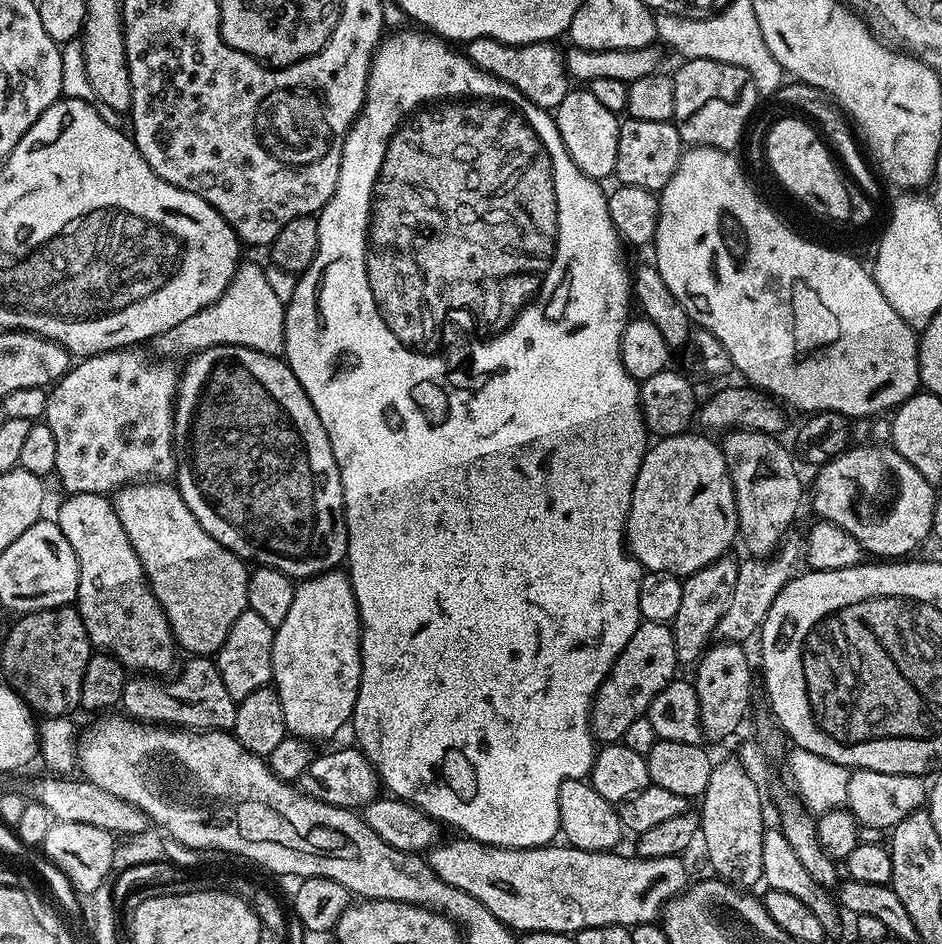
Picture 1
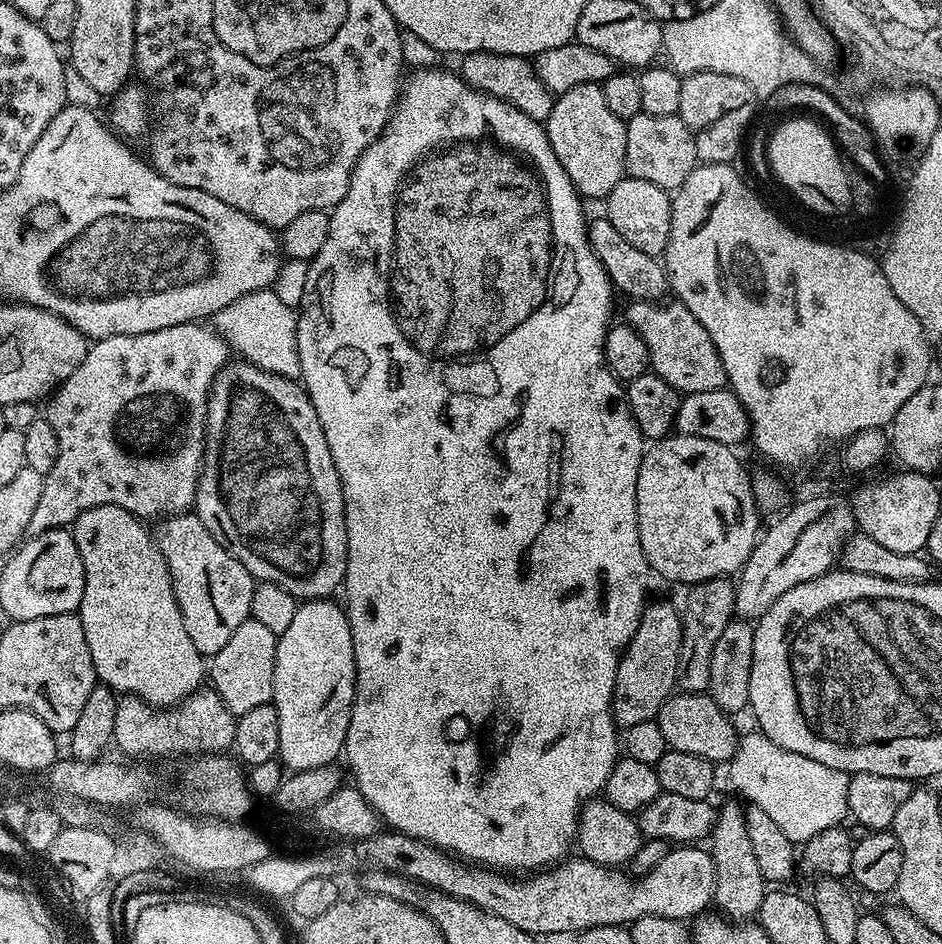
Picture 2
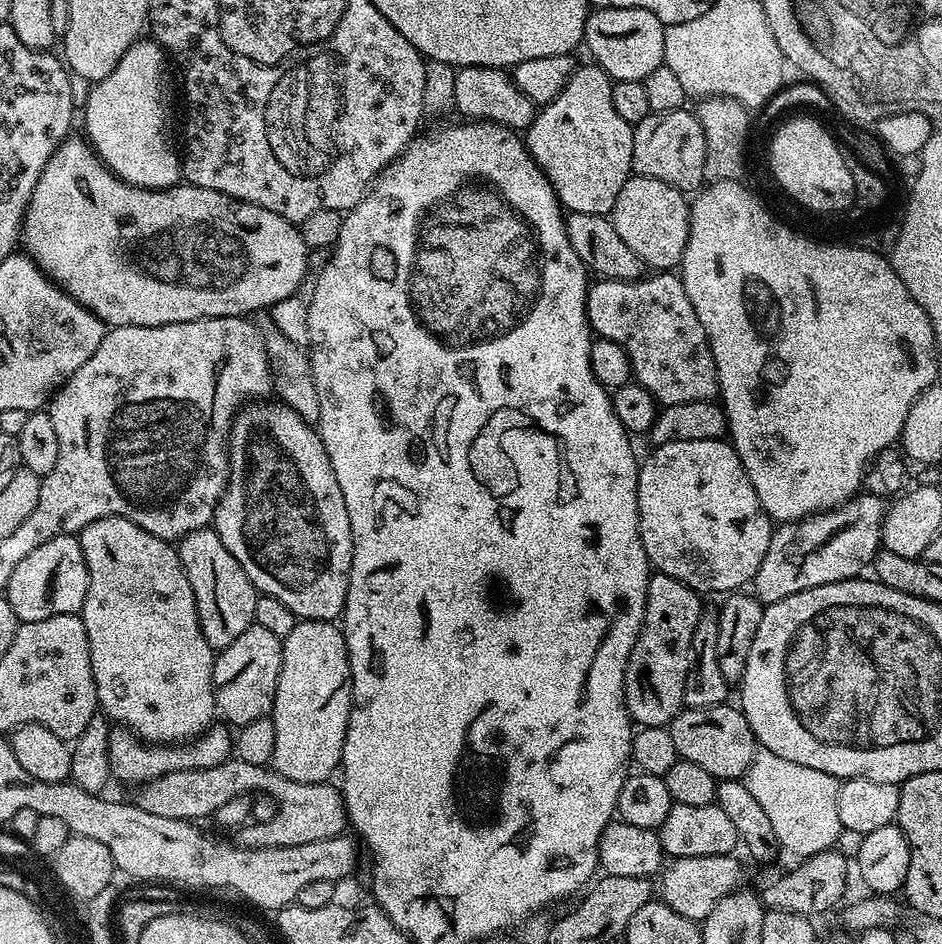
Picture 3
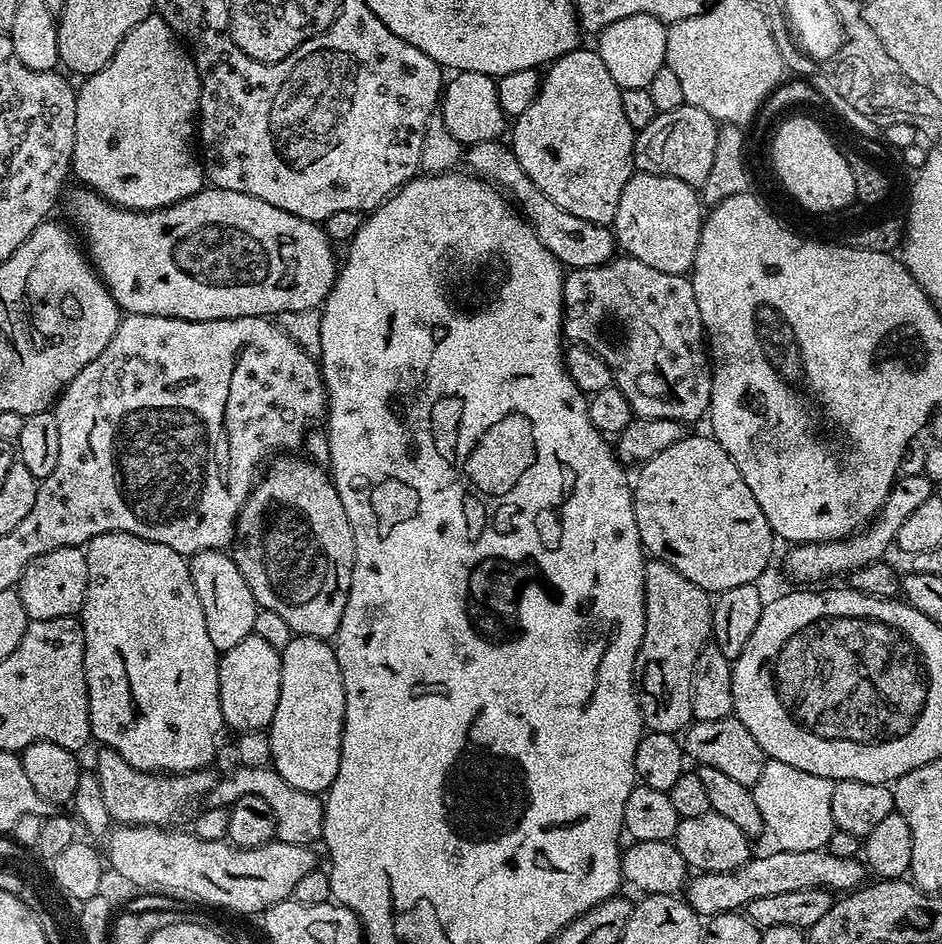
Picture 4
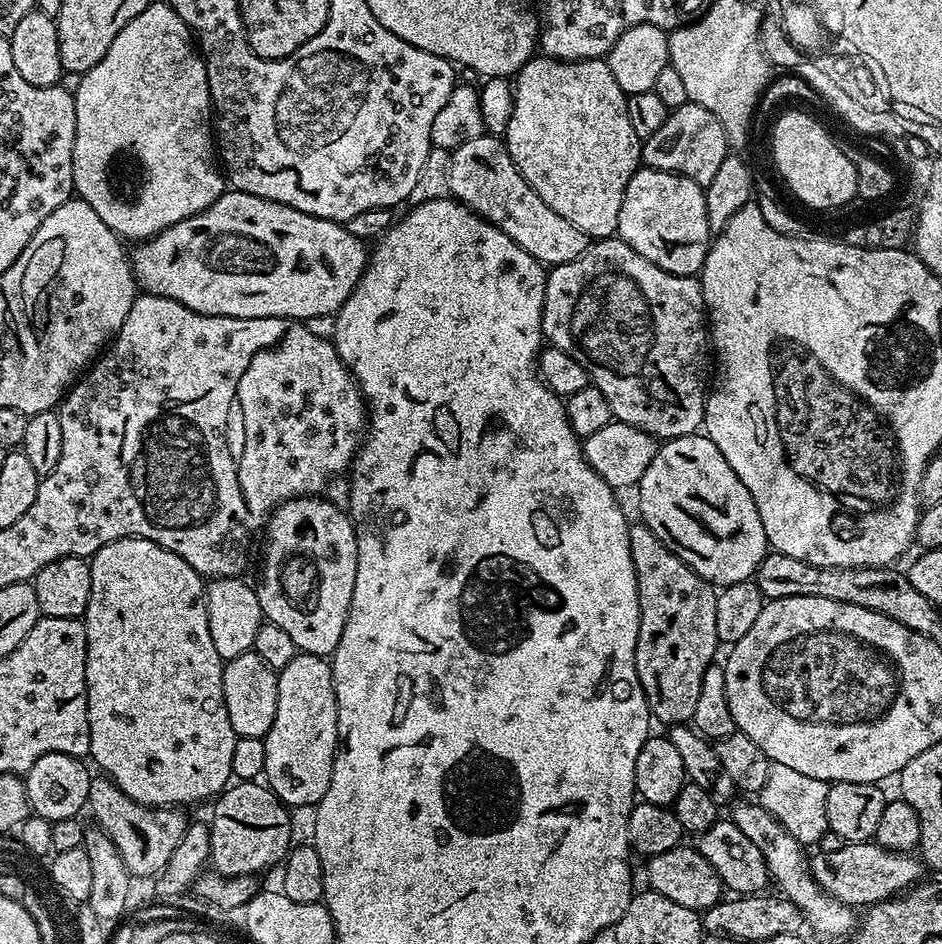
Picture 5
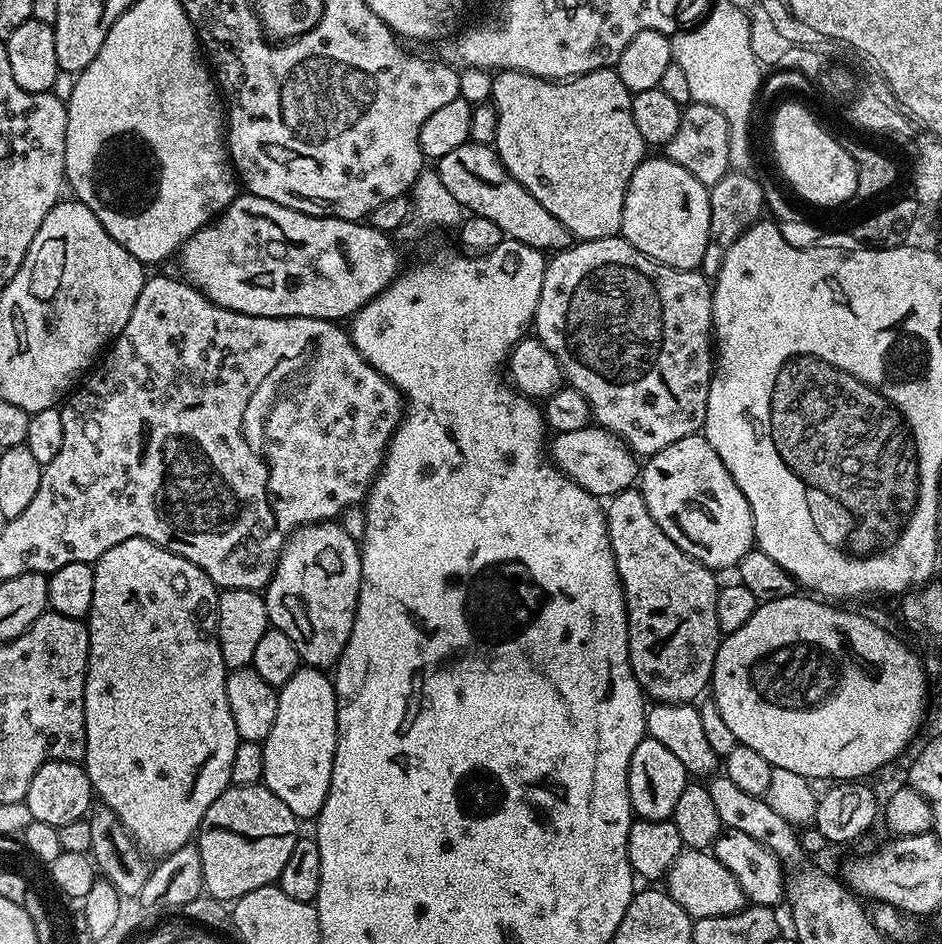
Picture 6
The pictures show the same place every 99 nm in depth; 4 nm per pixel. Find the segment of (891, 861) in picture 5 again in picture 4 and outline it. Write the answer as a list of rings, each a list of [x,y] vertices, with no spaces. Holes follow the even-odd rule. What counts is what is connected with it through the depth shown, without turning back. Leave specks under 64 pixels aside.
[[[824,848],[818,850],[771,850],[765,856],[753,855],[743,868],[732,872],[701,872],[686,884],[688,904],[701,918],[721,916],[723,912],[747,909],[754,898],[767,898],[773,894],[790,894],[790,890],[826,888],[833,894],[847,894],[863,885],[866,868],[859,859],[835,856]]]

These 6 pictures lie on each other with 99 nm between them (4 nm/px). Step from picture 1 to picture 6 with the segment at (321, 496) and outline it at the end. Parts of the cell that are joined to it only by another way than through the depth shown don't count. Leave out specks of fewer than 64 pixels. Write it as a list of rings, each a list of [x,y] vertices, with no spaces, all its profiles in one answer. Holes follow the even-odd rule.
[[[340,522],[306,524],[289,536],[284,549],[280,551],[276,569],[272,571],[272,581],[263,589],[262,595],[268,611],[269,625],[282,630],[282,634],[286,634],[290,642],[294,642],[305,665],[328,670],[340,659],[342,650],[350,638],[350,630],[354,626],[361,578],[360,544],[357,537],[355,540]]]

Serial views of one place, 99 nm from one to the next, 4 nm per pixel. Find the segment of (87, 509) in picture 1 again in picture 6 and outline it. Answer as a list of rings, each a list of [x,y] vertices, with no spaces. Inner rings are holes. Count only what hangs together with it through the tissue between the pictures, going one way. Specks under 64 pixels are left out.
[[[126,538],[126,542],[118,542],[118,546],[110,546],[110,550],[106,550],[106,554],[102,554],[102,558],[96,561],[94,565],[94,602],[90,606],[86,623],[88,626],[88,673],[86,674],[86,682],[84,683],[84,721],[86,722],[86,750],[82,767],[88,773],[90,782],[92,783],[92,791],[98,797],[99,803],[106,805],[110,810],[114,810],[114,814],[122,822],[122,826],[135,840],[137,848],[149,857],[163,858],[174,850],[178,850],[184,844],[189,843],[200,830],[200,823],[206,814],[206,810],[210,810],[210,806],[214,806],[217,797],[221,796],[225,790],[232,784],[232,775],[230,774],[230,766],[234,766],[234,750],[238,750],[240,745],[240,735],[238,734],[238,726],[234,726],[234,714],[230,714],[230,698],[226,698],[226,682],[228,681],[229,669],[224,666],[222,658],[222,650],[220,649],[220,640],[216,637],[216,602],[218,599],[218,589],[216,583],[211,580],[198,566],[194,566],[194,562],[186,562],[186,558],[182,558],[178,554],[174,554],[170,550],[166,550],[162,546],[158,546],[154,542],[150,542],[146,538]]]

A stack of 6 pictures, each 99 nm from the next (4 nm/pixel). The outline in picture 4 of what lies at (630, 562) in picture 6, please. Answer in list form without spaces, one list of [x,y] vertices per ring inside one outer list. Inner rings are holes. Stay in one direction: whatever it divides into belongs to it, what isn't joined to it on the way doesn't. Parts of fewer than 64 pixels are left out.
[[[649,559],[644,574],[644,633],[640,649],[634,662],[632,680],[636,684],[636,701],[649,732],[680,734],[693,723],[692,719],[692,675],[698,654],[709,643],[712,635],[712,606],[714,600],[703,592],[690,578],[678,574],[666,562]]]

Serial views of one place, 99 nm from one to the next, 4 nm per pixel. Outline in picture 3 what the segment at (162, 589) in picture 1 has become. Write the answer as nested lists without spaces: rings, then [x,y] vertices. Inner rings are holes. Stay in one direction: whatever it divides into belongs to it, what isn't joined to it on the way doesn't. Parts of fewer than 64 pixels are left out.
[[[211,527],[199,528],[186,534],[178,542],[180,561],[186,570],[186,578],[190,578],[190,586],[194,590],[194,602],[200,619],[200,629],[213,650],[230,646],[242,630],[254,623],[254,602],[257,598],[256,587],[250,582],[246,570],[222,546],[222,538]]]

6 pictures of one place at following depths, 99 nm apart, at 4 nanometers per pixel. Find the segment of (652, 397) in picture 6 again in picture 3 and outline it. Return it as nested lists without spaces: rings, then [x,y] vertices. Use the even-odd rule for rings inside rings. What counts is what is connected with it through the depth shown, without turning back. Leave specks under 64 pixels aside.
[[[668,270],[650,276],[638,280],[597,279],[588,290],[588,326],[599,339],[618,342],[626,350],[632,359],[635,383],[650,390],[657,405],[712,400],[718,392],[716,363],[706,330],[702,330],[702,322],[698,322],[698,314],[686,298],[686,286],[679,275]]]

